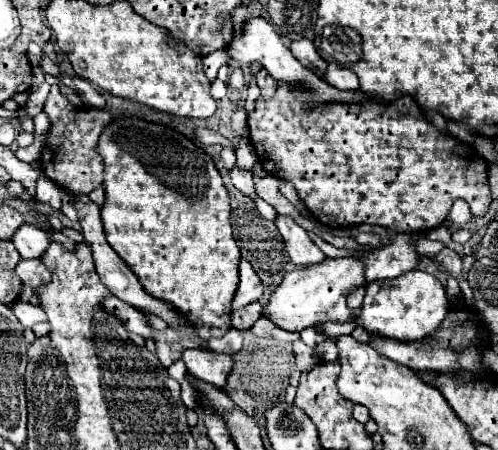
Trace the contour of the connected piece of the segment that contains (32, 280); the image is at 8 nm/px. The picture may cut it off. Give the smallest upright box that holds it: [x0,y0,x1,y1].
[17,259,51,289]

